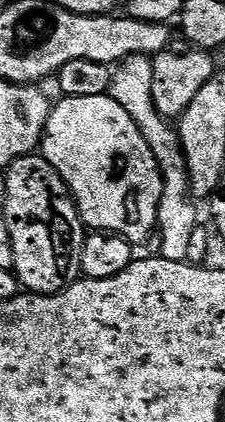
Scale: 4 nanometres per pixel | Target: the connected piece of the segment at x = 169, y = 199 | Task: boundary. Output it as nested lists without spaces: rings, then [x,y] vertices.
[[[136,54],[125,58],[113,67],[110,76],[110,97],[132,116],[132,124],[140,128],[140,136],[148,140],[148,148],[152,148],[152,156],[156,156],[156,164],[162,173],[162,195],[160,196],[160,212],[158,213],[157,237],[162,237],[160,256],[164,260],[185,262],[188,256],[192,232],[200,225],[195,199],[190,197],[190,177],[188,164],[184,156],[184,148],[180,144],[180,136],[172,125],[171,119],[158,113],[152,100],[152,61],[147,55]]]

